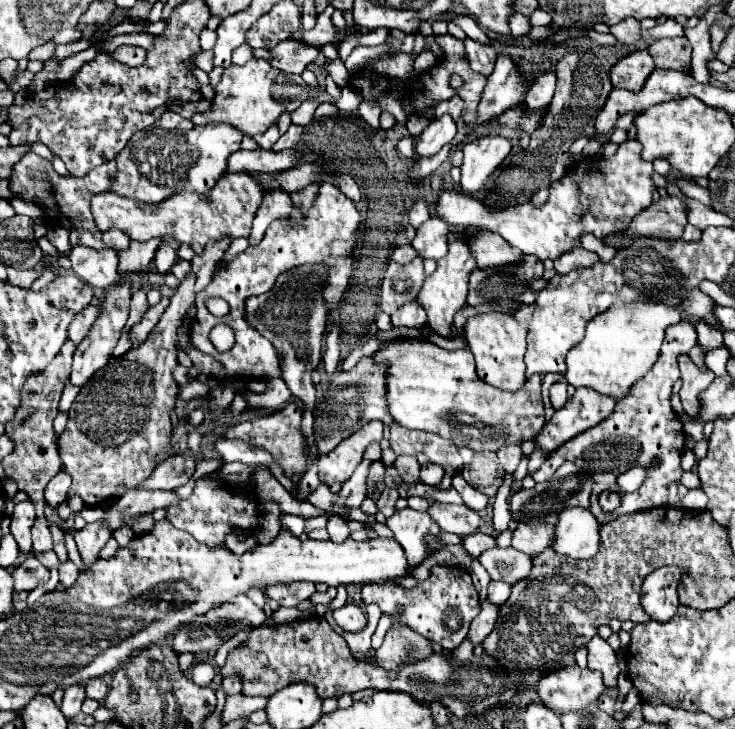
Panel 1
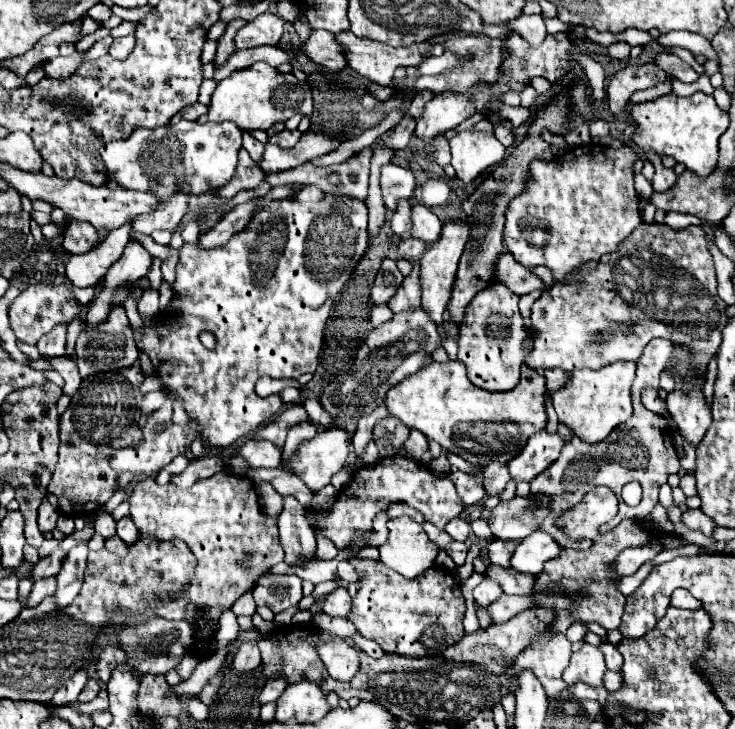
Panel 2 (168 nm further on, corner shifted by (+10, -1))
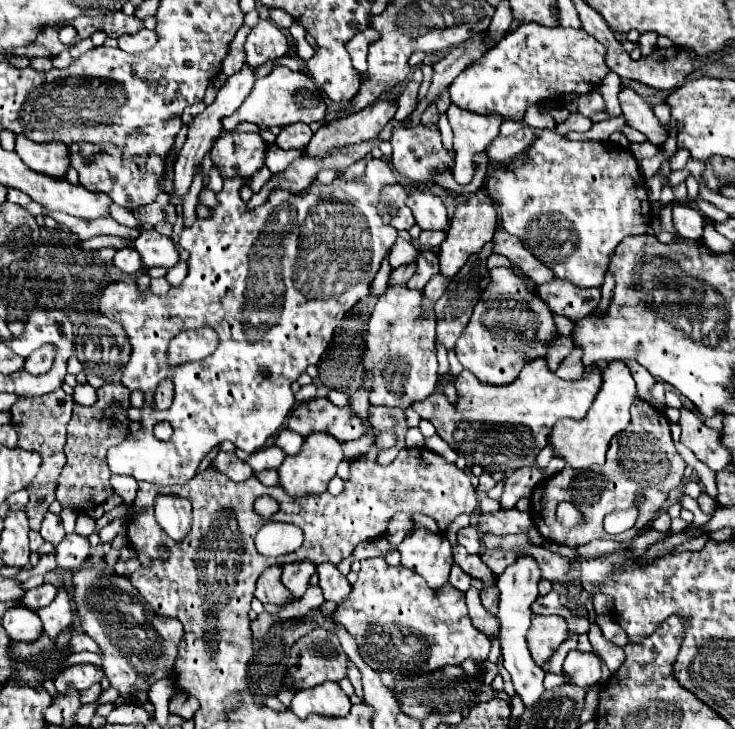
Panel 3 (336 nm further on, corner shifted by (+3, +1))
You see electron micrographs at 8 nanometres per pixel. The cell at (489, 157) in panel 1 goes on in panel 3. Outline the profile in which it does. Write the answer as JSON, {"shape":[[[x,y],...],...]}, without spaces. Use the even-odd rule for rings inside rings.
{"shape":[[[449,106],[447,110],[449,124],[455,134],[455,166],[453,176],[459,184],[469,184],[475,172],[473,156],[485,152],[491,140],[499,134],[499,126],[503,118],[497,120],[489,116],[481,116],[469,110],[461,110],[459,106]]]}

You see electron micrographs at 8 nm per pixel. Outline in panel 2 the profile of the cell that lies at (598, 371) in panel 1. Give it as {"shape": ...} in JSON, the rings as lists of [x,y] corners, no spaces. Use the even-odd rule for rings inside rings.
{"shape":[[[612,362],[594,372],[570,372],[566,384],[552,394],[558,420],[590,444],[604,440],[616,426],[632,416],[630,388],[634,376],[636,362]]]}

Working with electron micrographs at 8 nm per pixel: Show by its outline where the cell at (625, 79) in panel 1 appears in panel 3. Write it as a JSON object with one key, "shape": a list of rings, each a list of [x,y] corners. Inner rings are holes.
{"shape":[[[625,88],[619,92],[619,102],[621,102],[621,110],[623,110],[623,116],[629,122],[629,126],[643,132],[651,144],[661,148],[669,136],[671,124],[663,126],[655,118],[651,106],[639,94],[635,94],[631,88]]]}

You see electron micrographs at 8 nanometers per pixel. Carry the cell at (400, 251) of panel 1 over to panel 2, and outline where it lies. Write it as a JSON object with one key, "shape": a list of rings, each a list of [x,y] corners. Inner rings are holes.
{"shape":[[[408,238],[408,240],[402,240],[398,244],[398,256],[400,258],[406,258],[410,262],[416,262],[420,260],[422,252],[426,250],[426,244],[422,240],[414,240],[414,238]]]}

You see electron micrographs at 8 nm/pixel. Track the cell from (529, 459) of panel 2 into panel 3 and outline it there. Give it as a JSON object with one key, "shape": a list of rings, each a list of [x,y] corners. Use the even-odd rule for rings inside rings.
{"shape":[[[529,466],[529,468],[519,468],[515,472],[511,472],[505,480],[503,486],[503,494],[499,498],[499,504],[503,510],[515,508],[519,498],[531,498],[533,490],[543,482],[545,474],[541,468],[537,466]]]}

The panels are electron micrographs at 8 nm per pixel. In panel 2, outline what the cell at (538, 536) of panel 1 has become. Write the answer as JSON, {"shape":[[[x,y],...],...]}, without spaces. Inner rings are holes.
{"shape":[[[494,540],[488,548],[488,556],[490,556],[490,562],[494,564],[500,564],[500,566],[508,566],[510,564],[510,556],[514,554],[514,548],[518,546],[518,542],[514,540]]]}

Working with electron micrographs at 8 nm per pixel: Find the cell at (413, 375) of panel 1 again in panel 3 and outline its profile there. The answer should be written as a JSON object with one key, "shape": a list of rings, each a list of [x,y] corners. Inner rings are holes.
{"shape":[[[537,358],[537,360],[529,360],[523,366],[517,380],[511,382],[511,384],[505,384],[505,386],[483,384],[477,378],[473,378],[473,374],[469,370],[463,370],[459,374],[459,378],[455,380],[455,388],[457,388],[457,394],[459,394],[457,404],[447,402],[447,398],[443,394],[445,384],[449,384],[449,376],[445,376],[441,386],[437,386],[437,390],[425,402],[415,402],[413,410],[423,420],[429,420],[437,428],[437,434],[459,456],[463,456],[469,466],[477,464],[485,472],[493,474],[493,472],[509,472],[509,470],[517,470],[517,468],[523,468],[523,466],[533,466],[539,450],[545,448],[545,442],[547,442],[545,436],[549,434],[551,426],[557,420],[561,420],[561,418],[573,418],[573,420],[585,418],[589,406],[593,404],[593,398],[597,396],[597,390],[601,388],[601,368],[593,366],[591,374],[587,378],[581,378],[581,380],[563,380],[555,372],[549,370],[545,358]],[[499,448],[503,448],[503,450],[535,450],[535,452],[487,452],[487,450],[499,450]]]}

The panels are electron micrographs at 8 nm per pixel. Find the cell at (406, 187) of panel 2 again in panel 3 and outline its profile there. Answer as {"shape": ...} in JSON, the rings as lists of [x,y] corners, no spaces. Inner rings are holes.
{"shape":[[[371,158],[367,162],[367,170],[363,174],[363,178],[355,178],[355,180],[337,180],[333,184],[321,184],[321,182],[313,182],[309,184],[305,190],[293,194],[293,192],[287,192],[287,190],[273,190],[267,198],[267,202],[263,206],[257,206],[257,208],[247,208],[247,204],[241,200],[241,188],[245,186],[245,178],[225,178],[225,184],[223,184],[223,190],[217,194],[217,200],[219,204],[215,208],[211,208],[211,214],[209,218],[197,218],[191,226],[185,226],[183,232],[181,232],[181,238],[179,238],[179,246],[181,248],[187,248],[189,250],[189,274],[187,278],[179,284],[179,286],[173,286],[169,290],[169,294],[165,298],[159,298],[155,296],[151,290],[145,290],[141,292],[139,286],[137,286],[137,278],[123,278],[123,280],[117,280],[117,282],[111,282],[101,298],[99,298],[99,314],[107,316],[109,320],[115,320],[121,324],[121,328],[125,330],[127,338],[129,338],[129,344],[131,344],[131,358],[125,366],[125,374],[121,378],[123,386],[127,386],[129,390],[141,390],[145,394],[145,402],[149,402],[147,406],[143,404],[141,406],[141,418],[139,418],[139,424],[141,428],[137,432],[131,432],[121,444],[117,444],[115,448],[109,448],[107,452],[107,462],[109,462],[109,468],[113,474],[123,474],[123,476],[133,476],[137,482],[151,482],[151,484],[161,484],[161,486],[171,486],[171,484],[185,484],[187,480],[191,480],[201,464],[201,460],[205,458],[205,454],[225,442],[225,440],[231,440],[237,448],[245,450],[245,452],[257,452],[265,446],[265,442],[275,436],[275,432],[283,426],[285,418],[289,416],[289,412],[293,410],[293,404],[295,404],[295,398],[293,398],[293,392],[291,392],[291,382],[295,382],[309,364],[319,364],[323,354],[329,350],[329,346],[333,344],[333,338],[335,338],[335,330],[339,328],[341,320],[349,314],[353,314],[357,310],[357,304],[369,294],[369,286],[383,262],[383,258],[391,252],[391,246],[395,244],[395,238],[397,238],[397,232],[391,228],[391,226],[385,226],[381,216],[377,214],[377,198],[381,194],[381,188],[385,184],[397,184],[397,176],[391,168],[391,164],[387,160],[375,160]],[[265,228],[283,228],[281,234],[273,234],[273,232],[267,232]],[[199,326],[211,326],[217,334],[219,334],[219,346],[217,350],[207,356],[205,360],[199,360],[199,362],[191,362],[191,364],[183,364],[183,366],[177,366],[177,368],[169,368],[167,366],[167,358],[165,358],[165,352],[167,352],[167,344],[169,340],[185,330],[185,328],[199,328]],[[259,366],[267,366],[271,376],[269,378],[263,378],[259,374]],[[165,378],[173,378],[173,384],[175,384],[175,400],[171,404],[169,410],[163,410],[163,412],[155,412],[151,410],[151,402],[153,402],[153,392],[157,388],[157,384]],[[159,422],[169,422],[173,426],[173,436],[171,440],[163,442],[159,438],[155,438],[153,434],[153,426],[159,424]]]}

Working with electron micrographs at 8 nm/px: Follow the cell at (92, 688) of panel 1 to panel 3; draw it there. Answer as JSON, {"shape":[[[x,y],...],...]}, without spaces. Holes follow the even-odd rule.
{"shape":[[[93,684],[91,688],[81,690],[81,704],[91,704],[91,702],[95,702],[95,700],[99,698],[99,694],[101,694],[101,692],[103,692],[101,684]]]}

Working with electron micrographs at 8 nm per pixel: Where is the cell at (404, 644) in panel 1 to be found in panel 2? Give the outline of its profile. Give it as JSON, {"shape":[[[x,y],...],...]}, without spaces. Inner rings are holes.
{"shape":[[[328,638],[318,646],[318,654],[334,680],[348,682],[360,668],[360,648],[352,640]]]}

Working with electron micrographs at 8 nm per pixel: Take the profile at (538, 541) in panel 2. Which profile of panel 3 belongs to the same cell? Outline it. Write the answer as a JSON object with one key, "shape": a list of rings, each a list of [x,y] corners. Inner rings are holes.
{"shape":[[[517,558],[513,566],[509,566],[501,576],[497,576],[497,588],[499,588],[499,642],[501,642],[501,652],[503,652],[503,664],[507,672],[511,674],[511,680],[515,684],[515,690],[519,692],[521,700],[525,706],[533,706],[539,702],[541,694],[545,692],[543,688],[543,676],[545,672],[533,662],[531,652],[527,648],[525,634],[531,624],[531,604],[539,596],[537,592],[537,582],[539,582],[539,566],[531,558]]]}

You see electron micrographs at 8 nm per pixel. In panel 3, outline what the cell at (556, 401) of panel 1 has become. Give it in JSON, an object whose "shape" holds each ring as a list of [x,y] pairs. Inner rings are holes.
{"shape":[[[575,348],[575,350],[561,362],[557,374],[559,374],[561,378],[565,378],[565,380],[577,380],[577,378],[581,378],[583,372],[585,372],[585,366],[583,366],[581,356],[583,356],[583,350],[581,350],[581,348]]]}

